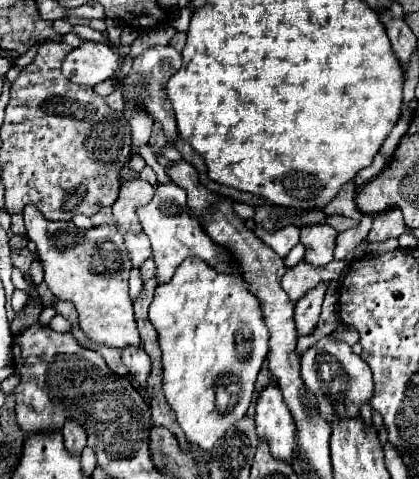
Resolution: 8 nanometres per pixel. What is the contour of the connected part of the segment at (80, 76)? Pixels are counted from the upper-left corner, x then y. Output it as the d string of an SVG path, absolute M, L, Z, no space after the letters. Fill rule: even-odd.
M85 40L81 46L73 48L65 56L61 72L71 82L95 86L107 78L113 78L119 72L119 64L121 58L111 46L103 42Z

